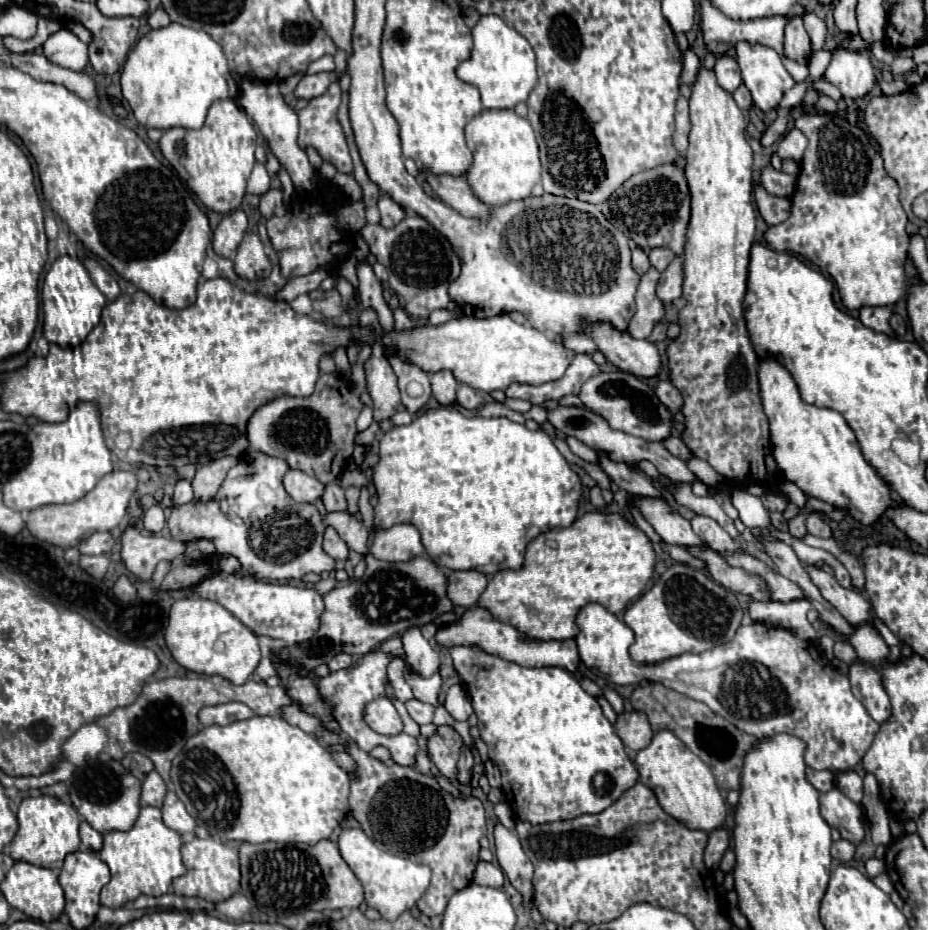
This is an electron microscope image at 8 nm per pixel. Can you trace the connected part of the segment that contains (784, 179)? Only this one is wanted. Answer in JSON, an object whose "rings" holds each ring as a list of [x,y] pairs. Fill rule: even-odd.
{"rings":[[[765,166],[761,172],[761,186],[779,198],[791,198],[795,192],[795,176],[775,170],[773,166]]]}

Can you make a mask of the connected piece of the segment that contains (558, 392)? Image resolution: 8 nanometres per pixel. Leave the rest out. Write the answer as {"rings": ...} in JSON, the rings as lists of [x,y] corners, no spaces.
{"rings":[[[577,354],[559,380],[553,380],[553,382],[547,382],[547,384],[541,384],[541,386],[529,386],[529,384],[513,382],[513,384],[507,386],[505,394],[509,398],[529,400],[531,404],[541,404],[545,400],[561,400],[563,396],[577,394],[581,390],[581,386],[597,374],[601,374],[601,370],[591,360],[591,356]]]}

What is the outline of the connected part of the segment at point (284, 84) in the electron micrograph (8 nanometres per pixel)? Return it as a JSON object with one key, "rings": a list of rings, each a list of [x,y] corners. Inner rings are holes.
{"rings":[[[298,73],[281,81],[281,94],[288,101],[294,97],[294,90],[304,74]]]}

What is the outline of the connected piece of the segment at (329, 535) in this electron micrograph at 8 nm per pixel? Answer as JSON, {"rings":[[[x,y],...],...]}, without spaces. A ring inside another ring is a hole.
{"rings":[[[327,526],[327,528],[325,528],[325,536],[323,536],[323,550],[325,550],[331,558],[335,558],[335,560],[347,560],[347,554],[349,554],[347,544],[339,538],[337,530],[335,530],[335,528],[331,528],[331,526]]]}

